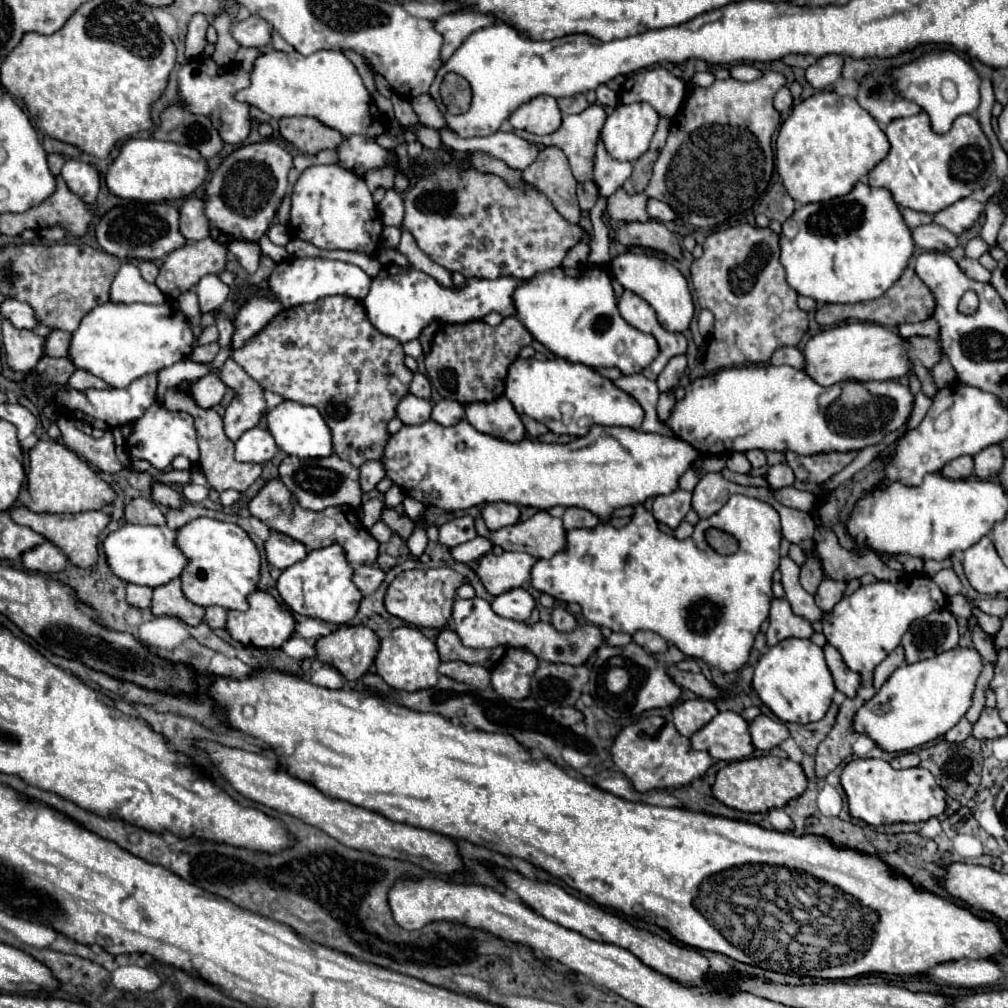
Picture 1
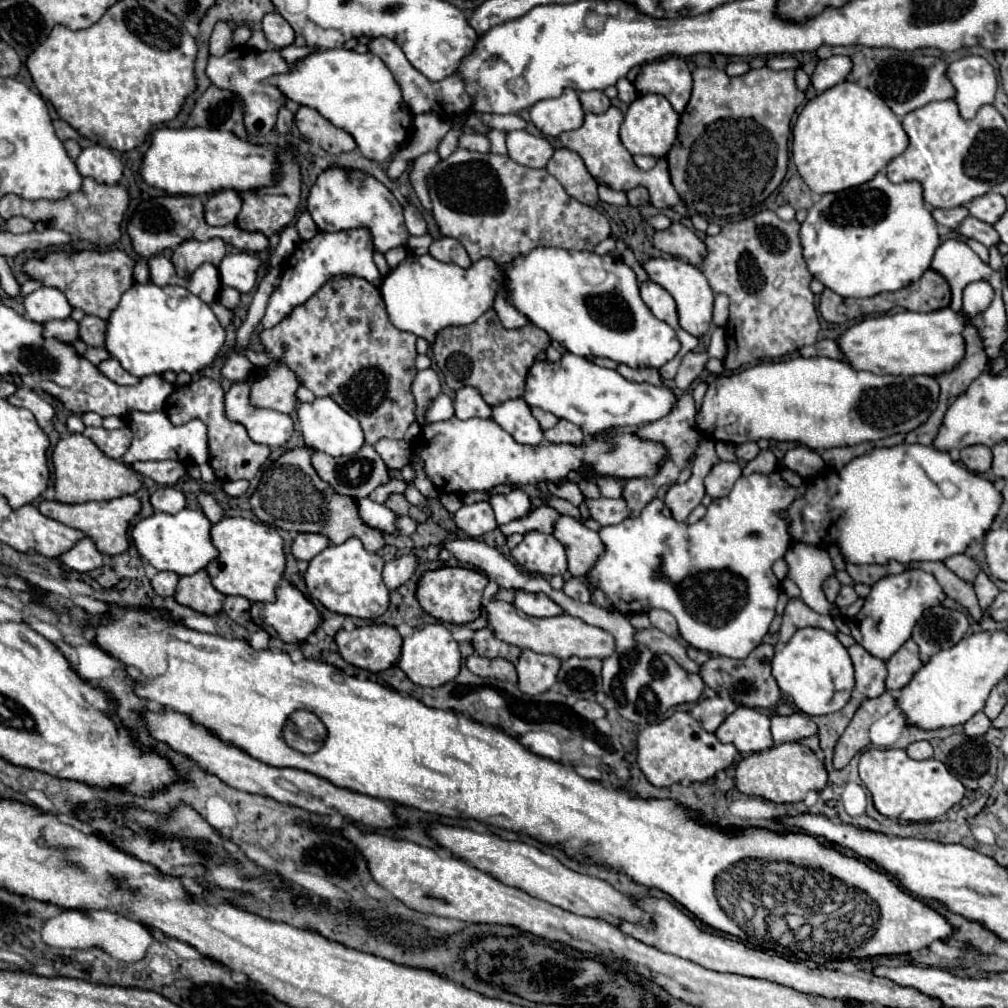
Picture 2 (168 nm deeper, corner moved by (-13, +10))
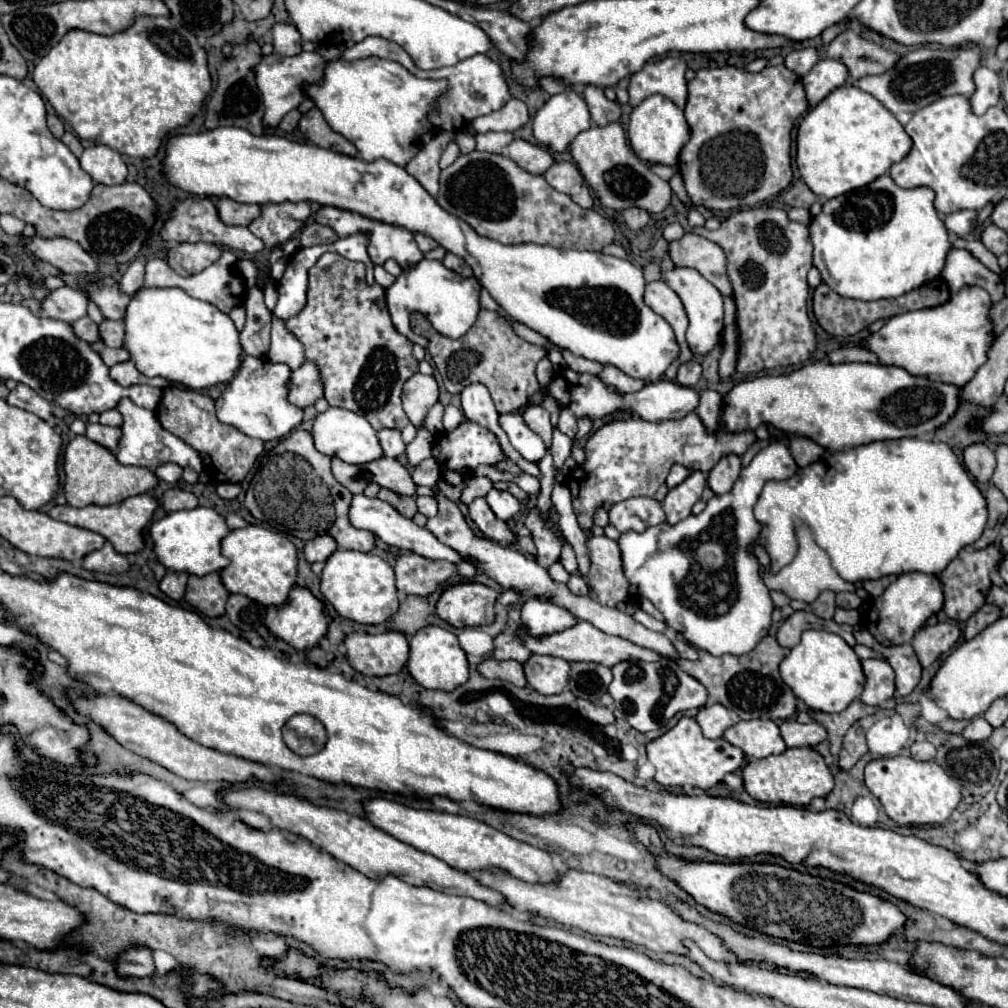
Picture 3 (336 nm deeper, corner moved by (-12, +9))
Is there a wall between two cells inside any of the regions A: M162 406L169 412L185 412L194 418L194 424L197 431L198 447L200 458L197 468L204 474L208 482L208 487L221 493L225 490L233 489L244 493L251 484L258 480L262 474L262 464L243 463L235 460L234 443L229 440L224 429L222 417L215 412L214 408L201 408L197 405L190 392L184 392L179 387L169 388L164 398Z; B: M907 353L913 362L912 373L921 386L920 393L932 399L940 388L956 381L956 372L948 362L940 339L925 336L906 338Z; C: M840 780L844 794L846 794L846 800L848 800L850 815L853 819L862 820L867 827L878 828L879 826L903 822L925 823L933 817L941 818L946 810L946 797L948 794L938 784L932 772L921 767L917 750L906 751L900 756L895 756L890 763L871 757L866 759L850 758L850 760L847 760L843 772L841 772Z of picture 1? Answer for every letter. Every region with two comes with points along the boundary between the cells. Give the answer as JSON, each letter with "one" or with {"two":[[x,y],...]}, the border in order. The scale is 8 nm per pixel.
{"A":"one","B":{"two":[[944,353],[931,370],[933,381],[938,390]]},"C":{"two":[[890,763],[892,767],[896,768],[919,765]]}}

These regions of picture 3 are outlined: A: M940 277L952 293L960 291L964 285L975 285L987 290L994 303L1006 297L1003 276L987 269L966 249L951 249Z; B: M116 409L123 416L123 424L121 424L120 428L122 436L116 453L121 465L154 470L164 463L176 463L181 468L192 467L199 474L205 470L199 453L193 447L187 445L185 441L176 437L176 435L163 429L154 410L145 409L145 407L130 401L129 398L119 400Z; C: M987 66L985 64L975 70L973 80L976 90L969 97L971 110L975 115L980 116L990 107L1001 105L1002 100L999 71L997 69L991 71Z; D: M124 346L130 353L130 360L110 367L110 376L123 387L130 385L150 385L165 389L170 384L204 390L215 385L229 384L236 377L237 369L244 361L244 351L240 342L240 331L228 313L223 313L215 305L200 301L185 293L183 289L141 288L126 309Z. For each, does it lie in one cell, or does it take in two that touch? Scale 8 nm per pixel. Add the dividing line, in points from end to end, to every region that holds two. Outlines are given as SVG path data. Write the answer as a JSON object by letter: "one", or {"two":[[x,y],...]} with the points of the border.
{"A":"one","B":"one","C":"one","D":{"two":[[130,360],[145,375],[151,377],[162,376],[170,383]]}}

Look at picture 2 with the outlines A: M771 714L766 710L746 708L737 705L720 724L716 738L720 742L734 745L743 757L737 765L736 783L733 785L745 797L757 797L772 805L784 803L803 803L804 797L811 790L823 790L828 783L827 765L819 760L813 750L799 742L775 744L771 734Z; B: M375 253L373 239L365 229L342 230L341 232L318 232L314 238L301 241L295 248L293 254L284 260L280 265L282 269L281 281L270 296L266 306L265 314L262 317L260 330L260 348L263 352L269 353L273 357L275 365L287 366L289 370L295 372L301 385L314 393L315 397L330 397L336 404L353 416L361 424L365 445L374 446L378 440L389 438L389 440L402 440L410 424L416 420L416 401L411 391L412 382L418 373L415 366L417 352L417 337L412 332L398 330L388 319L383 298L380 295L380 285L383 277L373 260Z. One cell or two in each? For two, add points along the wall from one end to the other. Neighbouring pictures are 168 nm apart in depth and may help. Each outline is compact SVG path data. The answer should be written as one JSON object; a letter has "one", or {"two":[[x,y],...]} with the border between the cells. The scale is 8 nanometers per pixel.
{"A":{"two":[[775,745],[761,751],[749,753],[743,757]]},"B":{"two":[[378,287],[363,277],[336,276],[324,283],[279,322],[260,329]]}}

